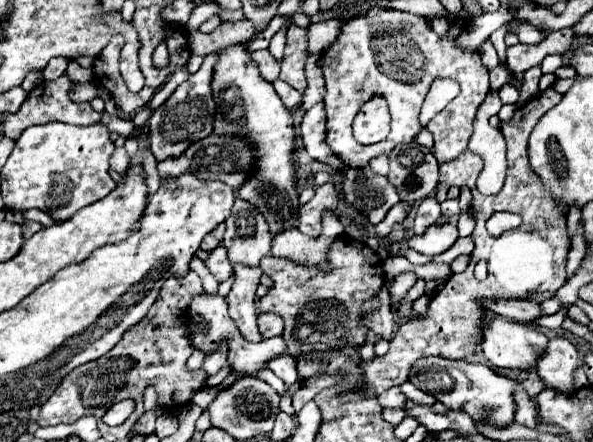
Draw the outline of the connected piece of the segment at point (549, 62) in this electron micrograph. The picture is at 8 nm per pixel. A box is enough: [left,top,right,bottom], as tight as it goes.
[540,55,563,74]

